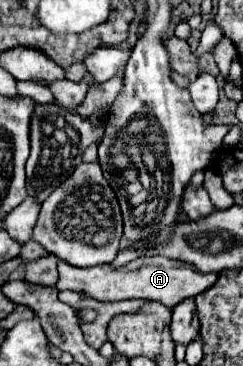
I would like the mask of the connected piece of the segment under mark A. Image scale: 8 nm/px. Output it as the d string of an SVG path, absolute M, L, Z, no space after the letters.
M142 256L136 258L122 268L114 268L112 264L98 264L92 268L76 268L66 262L58 262L58 290L74 290L82 292L90 298L104 300L104 302L116 302L116 300L126 300L126 298L144 298L144 300L158 300L168 308L174 308L186 298L194 298L200 292L208 290L216 280L218 274L210 272L204 274L196 266L180 260L170 260L166 256Z

